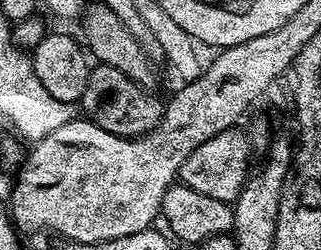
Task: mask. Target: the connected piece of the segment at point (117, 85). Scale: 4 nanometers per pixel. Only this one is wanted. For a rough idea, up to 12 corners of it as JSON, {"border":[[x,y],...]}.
{"border":[[92,65],[81,99],[105,132],[138,138],[161,102],[125,72]]}

